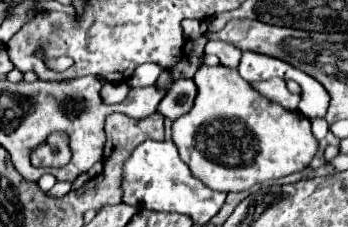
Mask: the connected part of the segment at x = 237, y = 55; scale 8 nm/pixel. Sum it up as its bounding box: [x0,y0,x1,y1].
[206,40,242,68]

